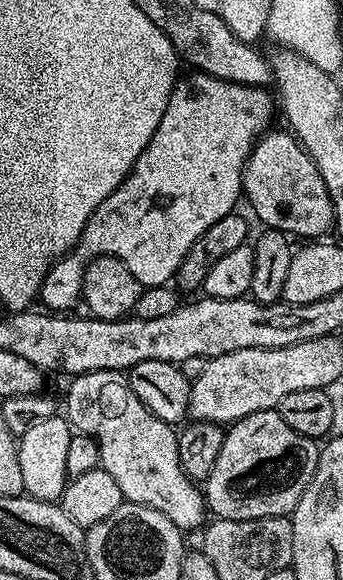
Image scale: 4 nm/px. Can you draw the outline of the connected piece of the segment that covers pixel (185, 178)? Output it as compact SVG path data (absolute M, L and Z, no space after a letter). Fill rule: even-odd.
M189 72L189 75L178 77L177 83L173 85L171 96L167 100L167 112L163 112L163 120L159 120L159 128L155 128L155 132L151 136L151 140L147 144L147 148L143 148L143 152L139 152L139 156L135 160L135 164L129 169L129 175L124 178L119 185L111 192L111 196L107 196L107 200L103 200L103 204L99 204L99 208L95 208L95 212L91 212L91 216L87 220L85 230L81 234L81 241L77 243L75 249L58 258L49 271L45 273L45 279L41 285L39 302L46 311L49 312L69 312L72 311L73 305L81 302L81 289L83 288L83 276L85 268L93 261L94 258L102 258L103 256L111 256L118 258L125 267L131 272L131 276L135 276L135 280L139 280L142 287L163 286L172 283L177 277L177 269L183 264L185 253L192 248L195 240L199 240L199 236L203 236L203 232L207 232L207 228L211 228L211 224L215 224L219 220L223 220L223 216L234 213L238 209L237 198L242 197L241 174L245 170L245 161L249 159L250 152L253 151L254 144L262 134L270 129L269 121L273 118L273 110L275 114L275 98L269 95L268 89L260 86L244 86L243 84L235 84L227 80L219 80L210 74L200 72Z

